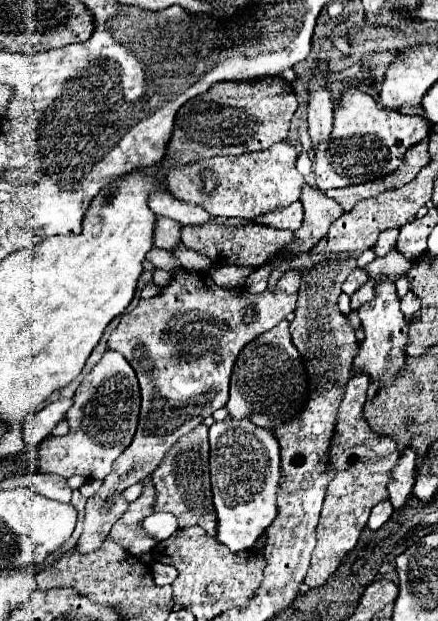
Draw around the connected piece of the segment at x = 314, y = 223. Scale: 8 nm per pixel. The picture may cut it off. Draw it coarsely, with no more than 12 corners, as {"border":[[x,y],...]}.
{"border":[[302,185],[304,223],[278,255],[310,251],[342,207],[324,191]]}

